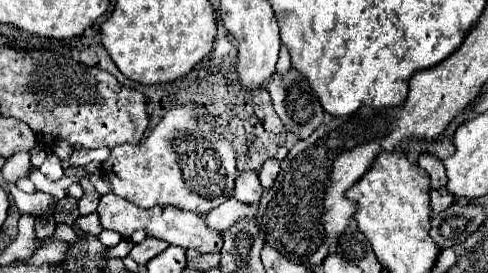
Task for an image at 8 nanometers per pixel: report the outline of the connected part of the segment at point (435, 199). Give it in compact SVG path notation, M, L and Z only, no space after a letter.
M442 187L442 189L430 189L430 207L434 213L444 211L454 203L454 197Z

